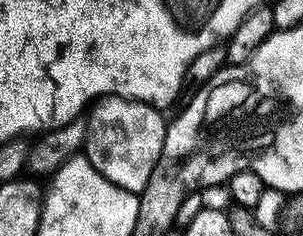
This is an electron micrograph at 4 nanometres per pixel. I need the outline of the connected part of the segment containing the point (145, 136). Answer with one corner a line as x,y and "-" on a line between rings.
105,96
91,107
88,114
88,132
83,153
114,184
139,195
148,186
160,157
164,154
164,141
168,126
157,107
148,102
133,102
130,98

